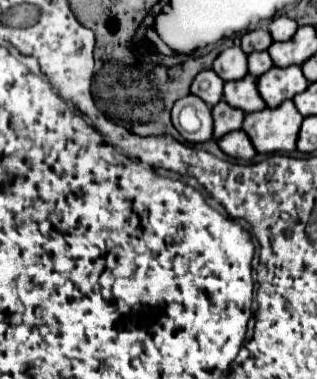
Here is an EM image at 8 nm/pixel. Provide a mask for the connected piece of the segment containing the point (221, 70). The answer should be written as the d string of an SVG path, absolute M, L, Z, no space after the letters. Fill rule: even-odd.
M229 47L215 59L213 71L223 81L239 81L247 75L247 55L241 51L241 47Z

